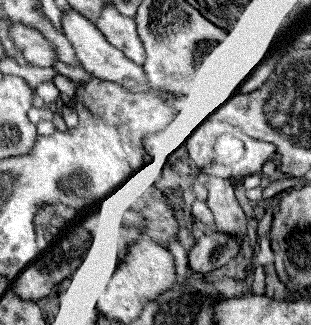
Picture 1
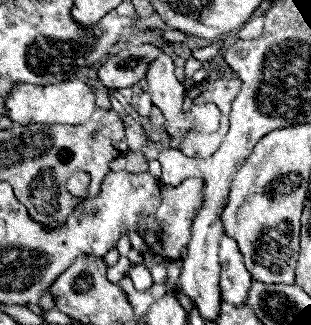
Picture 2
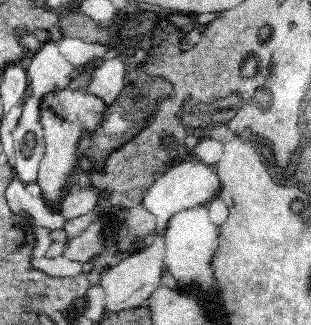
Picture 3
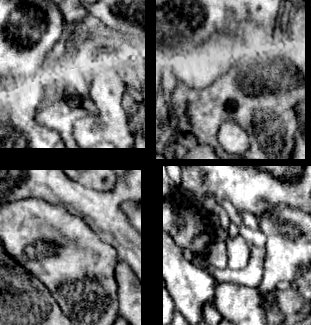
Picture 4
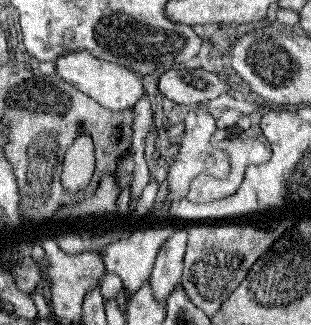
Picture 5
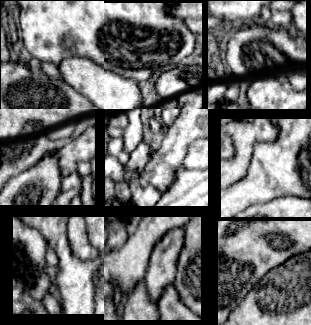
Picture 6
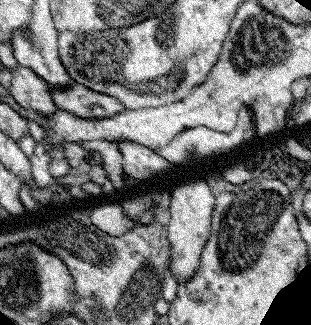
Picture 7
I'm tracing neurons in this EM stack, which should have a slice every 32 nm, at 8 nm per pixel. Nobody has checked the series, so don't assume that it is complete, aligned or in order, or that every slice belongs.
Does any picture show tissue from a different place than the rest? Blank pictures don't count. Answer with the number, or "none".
3

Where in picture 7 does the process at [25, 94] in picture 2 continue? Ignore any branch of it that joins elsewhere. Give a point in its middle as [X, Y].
[188, 228]

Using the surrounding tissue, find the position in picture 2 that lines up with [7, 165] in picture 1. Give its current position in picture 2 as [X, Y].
[59, 267]

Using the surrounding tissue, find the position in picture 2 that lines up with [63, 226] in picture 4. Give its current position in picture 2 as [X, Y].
[256, 171]

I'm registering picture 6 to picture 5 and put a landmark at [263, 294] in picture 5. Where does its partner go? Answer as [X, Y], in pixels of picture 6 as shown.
[273, 301]

